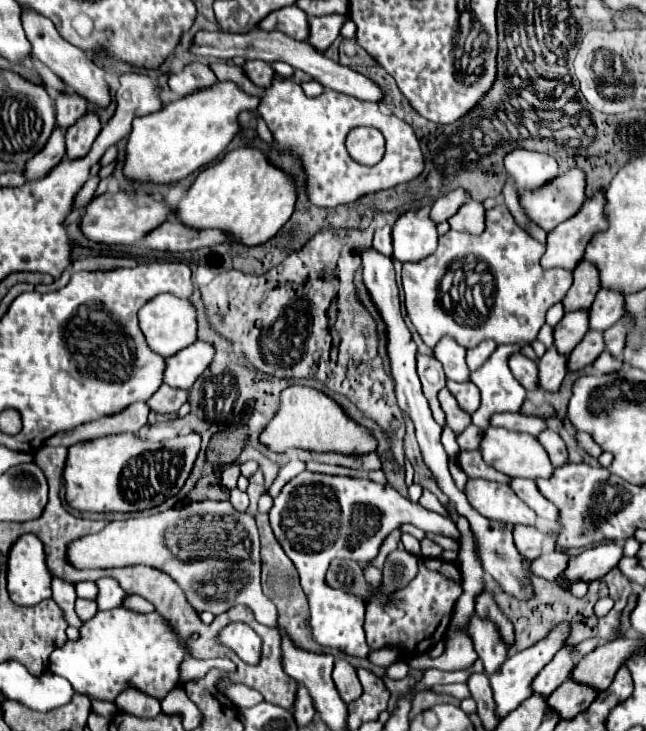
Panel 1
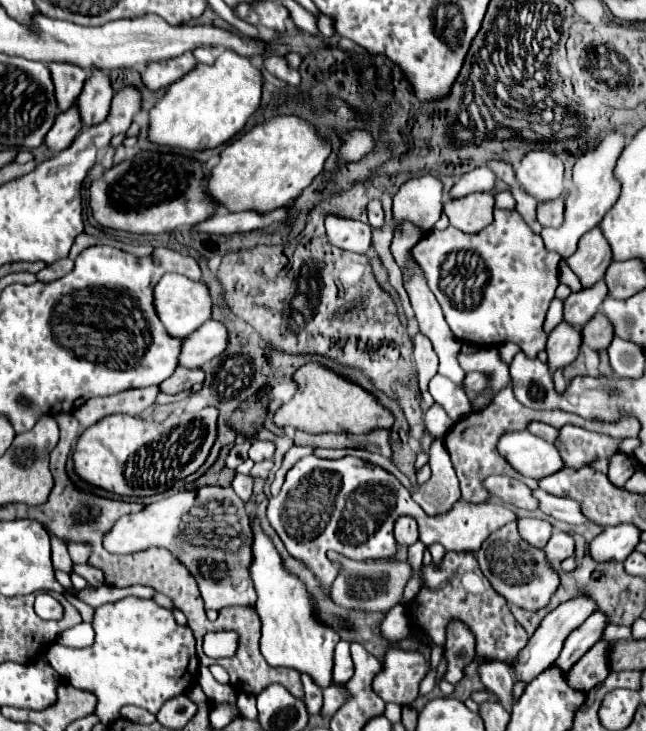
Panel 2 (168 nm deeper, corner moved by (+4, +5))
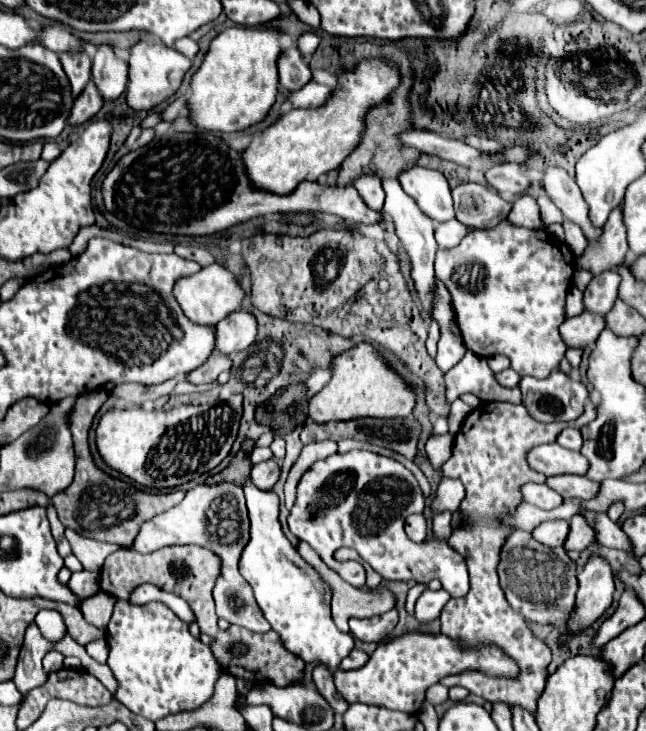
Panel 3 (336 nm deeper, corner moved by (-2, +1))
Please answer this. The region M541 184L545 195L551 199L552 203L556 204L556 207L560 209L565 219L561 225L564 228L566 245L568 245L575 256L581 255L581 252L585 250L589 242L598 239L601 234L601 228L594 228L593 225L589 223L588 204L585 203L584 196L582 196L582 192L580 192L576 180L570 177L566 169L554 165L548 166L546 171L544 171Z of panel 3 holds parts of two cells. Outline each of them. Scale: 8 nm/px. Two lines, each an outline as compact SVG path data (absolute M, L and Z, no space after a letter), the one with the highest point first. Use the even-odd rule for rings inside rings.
M557 165L548 166L541 184L545 195L560 209L564 219L578 224L589 242L596 241L601 228L594 228L589 223L588 204L585 203L576 180L570 177L566 169Z
M565 220L561 223L564 228L565 242L575 256L581 255L581 252L588 246L589 241L584 236L581 227L573 221Z

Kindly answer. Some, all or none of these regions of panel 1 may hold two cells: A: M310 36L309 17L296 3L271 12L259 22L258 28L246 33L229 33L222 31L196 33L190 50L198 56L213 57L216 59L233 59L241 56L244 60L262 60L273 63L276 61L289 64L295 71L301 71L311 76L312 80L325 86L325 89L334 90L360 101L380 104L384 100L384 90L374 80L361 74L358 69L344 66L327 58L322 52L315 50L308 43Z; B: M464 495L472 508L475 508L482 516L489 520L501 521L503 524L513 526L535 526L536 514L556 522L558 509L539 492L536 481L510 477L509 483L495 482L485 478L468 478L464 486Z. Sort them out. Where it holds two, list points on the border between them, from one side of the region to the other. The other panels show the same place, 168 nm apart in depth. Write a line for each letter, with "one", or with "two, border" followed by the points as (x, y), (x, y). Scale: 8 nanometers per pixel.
A: two, border (257, 28), (279, 30), (293, 39), (306, 41)
B: two, border (509, 483), (512, 490), (536, 513)

